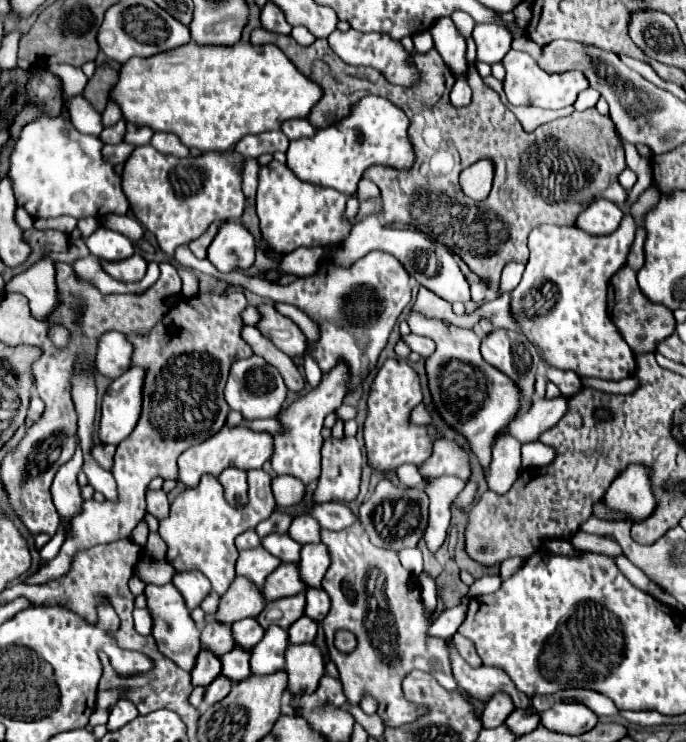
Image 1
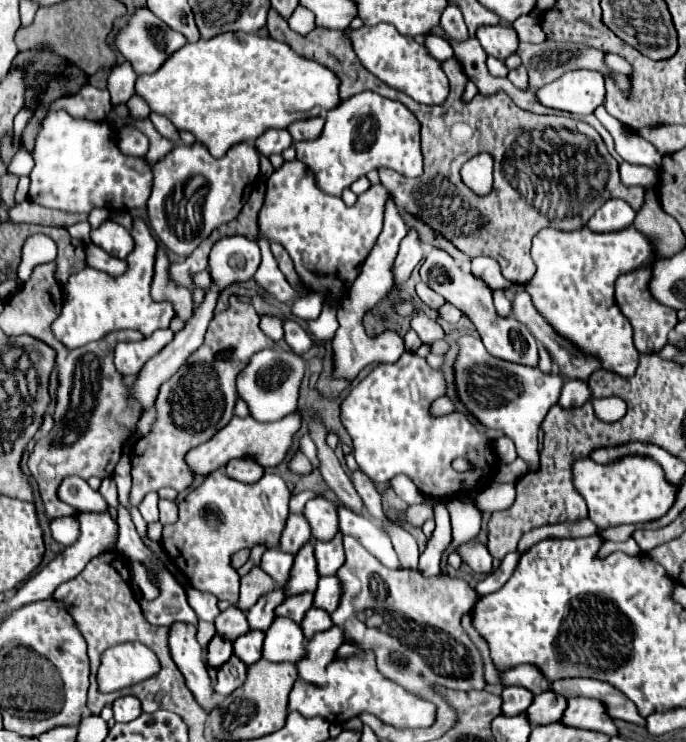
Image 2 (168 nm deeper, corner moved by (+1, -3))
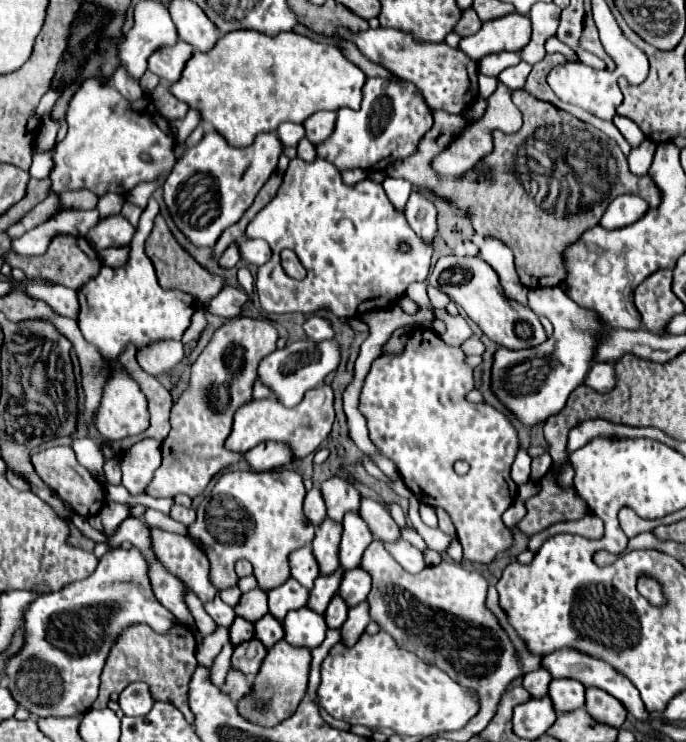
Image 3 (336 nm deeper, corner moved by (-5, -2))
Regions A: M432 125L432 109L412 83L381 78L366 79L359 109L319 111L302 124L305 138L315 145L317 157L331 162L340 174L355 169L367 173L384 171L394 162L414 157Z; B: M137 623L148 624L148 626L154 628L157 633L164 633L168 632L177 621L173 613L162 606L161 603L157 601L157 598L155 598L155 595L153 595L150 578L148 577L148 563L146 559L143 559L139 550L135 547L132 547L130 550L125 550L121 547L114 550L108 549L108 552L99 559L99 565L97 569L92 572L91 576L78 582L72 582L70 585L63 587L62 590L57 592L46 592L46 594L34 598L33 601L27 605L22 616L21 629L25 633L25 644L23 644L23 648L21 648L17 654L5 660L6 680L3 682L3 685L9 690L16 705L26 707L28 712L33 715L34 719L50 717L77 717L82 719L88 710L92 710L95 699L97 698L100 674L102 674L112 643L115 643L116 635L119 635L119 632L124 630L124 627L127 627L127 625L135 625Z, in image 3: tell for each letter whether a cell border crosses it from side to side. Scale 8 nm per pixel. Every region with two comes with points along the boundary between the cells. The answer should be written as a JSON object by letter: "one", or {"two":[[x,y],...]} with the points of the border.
{"A":{"two":[[336,111],[332,132],[315,145]]},"B":"one"}

